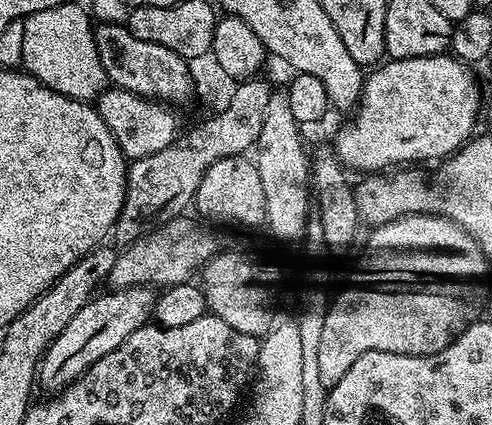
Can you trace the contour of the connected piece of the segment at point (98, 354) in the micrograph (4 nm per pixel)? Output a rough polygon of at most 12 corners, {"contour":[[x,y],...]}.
{"contour":[[152,288],[101,291],[38,365],[61,392],[153,319]]}

